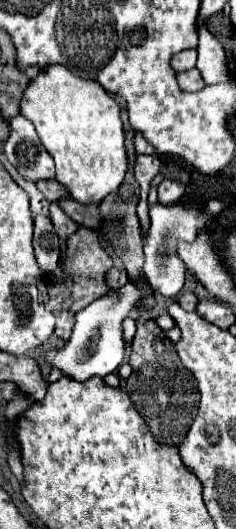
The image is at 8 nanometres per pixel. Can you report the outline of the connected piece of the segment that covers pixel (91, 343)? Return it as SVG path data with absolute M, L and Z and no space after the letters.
M129 280L129 284L125 288L113 290L113 294L107 294L105 298L91 302L87 308L77 312L77 322L75 322L73 334L71 334L71 340L65 344L65 348L63 350L47 350L45 360L51 366L63 370L69 378L79 380L79 382L89 380L93 376L103 378L111 372L117 372L117 368L121 366L123 356L125 356L121 322L129 314L129 310L133 310L137 306L139 300L141 300L141 292Z

